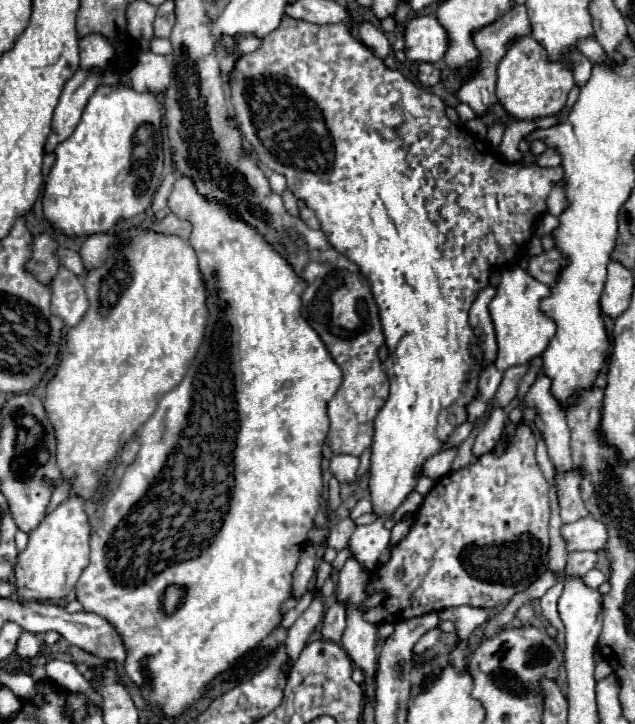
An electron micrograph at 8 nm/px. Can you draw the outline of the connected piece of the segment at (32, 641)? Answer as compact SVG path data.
M23 632L21 638L19 638L19 642L17 642L17 650L15 650L15 652L17 652L17 656L19 656L21 660L29 662L29 660L33 660L33 658L39 656L41 648L43 648L43 638L41 638L41 634Z

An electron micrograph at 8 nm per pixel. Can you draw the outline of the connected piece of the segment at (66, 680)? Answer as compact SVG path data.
M51 660L47 662L47 674L49 674L49 680L55 684L59 684L61 680L61 688L69 692L75 692L75 688L91 688L91 684L79 674L79 670L71 662Z

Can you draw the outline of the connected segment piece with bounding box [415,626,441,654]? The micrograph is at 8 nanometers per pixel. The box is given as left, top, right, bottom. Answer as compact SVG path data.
M439 626L433 628L433 630L429 630L429 632L425 632L425 634L419 638L419 642L415 644L415 654L423 654L423 652L429 650L431 646L435 646L435 642L439 640L439 636L441 636L441 628L439 628Z

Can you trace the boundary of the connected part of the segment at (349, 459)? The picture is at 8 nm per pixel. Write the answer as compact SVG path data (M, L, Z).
M335 454L331 458L331 474L339 480L339 482L351 482L355 480L359 468L359 458L357 456L349 456L349 454Z

